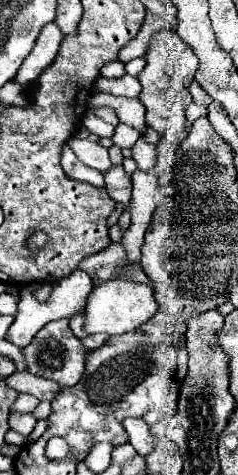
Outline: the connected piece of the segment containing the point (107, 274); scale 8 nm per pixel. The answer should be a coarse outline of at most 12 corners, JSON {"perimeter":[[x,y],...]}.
{"perimeter":[[121,243],[85,257],[77,269],[109,281],[127,263]]}

